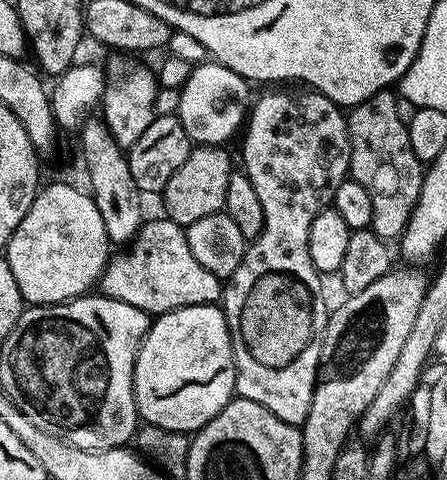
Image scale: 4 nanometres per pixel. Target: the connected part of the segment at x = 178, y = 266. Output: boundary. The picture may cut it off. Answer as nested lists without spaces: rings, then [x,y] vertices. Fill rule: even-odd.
[[[166,218],[148,219],[129,247],[116,252],[119,253],[108,259],[107,269],[103,271],[102,295],[129,302],[129,306],[137,306],[137,310],[148,314],[172,312],[181,306],[214,304],[220,299],[220,277],[209,274],[209,270],[193,258],[184,225]]]

